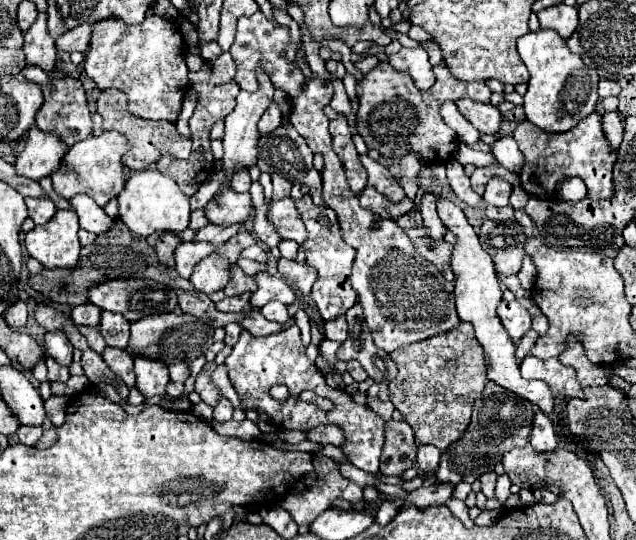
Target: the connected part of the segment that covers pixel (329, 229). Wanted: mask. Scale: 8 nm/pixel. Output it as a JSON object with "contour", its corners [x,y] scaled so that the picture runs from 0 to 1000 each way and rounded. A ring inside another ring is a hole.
{"contour":[[[476,363],[476,367],[467,370],[467,389],[473,396],[473,407],[483,419],[483,430],[486,430],[486,441],[476,452],[483,481],[502,504],[502,511],[492,526],[492,537],[489,537],[489,552],[495,556],[505,589],[508,593],[524,593],[533,581],[542,581],[561,559],[561,544],[555,541],[555,533],[549,526],[558,463],[539,448],[533,407],[530,407],[530,400],[520,385],[492,381],[492,370],[486,363]]]}

